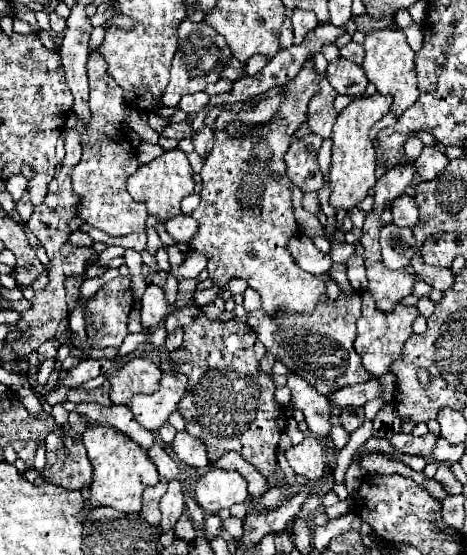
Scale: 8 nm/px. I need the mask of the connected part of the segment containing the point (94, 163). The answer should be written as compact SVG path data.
M99 52L89 54L87 72L91 86L91 122L87 124L83 136L83 156L71 172L73 190L81 198L77 212L79 218L83 218L87 224L107 232L112 237L127 236L143 230L149 214L147 208L141 202L135 202L125 188L127 178L139 168L139 162L129 138L125 136L125 132L121 132L121 120L125 114L123 90L107 74L107 62Z

